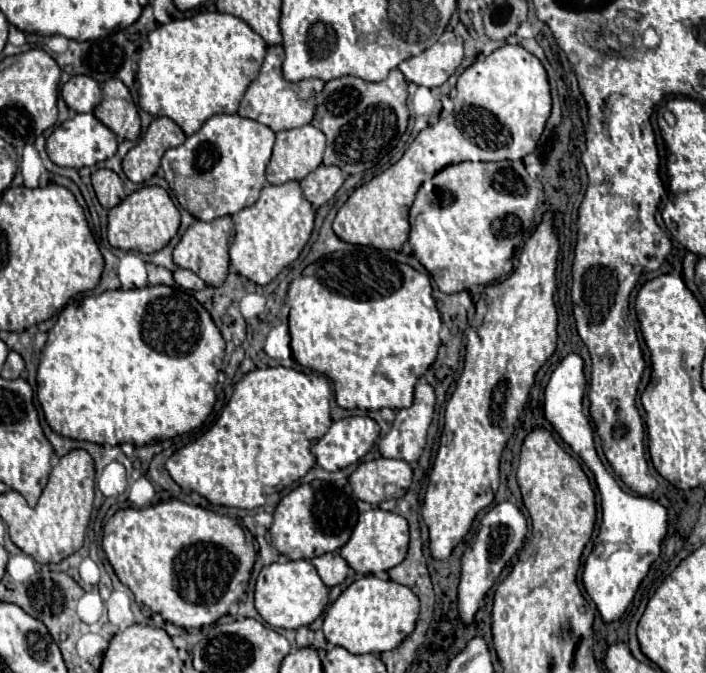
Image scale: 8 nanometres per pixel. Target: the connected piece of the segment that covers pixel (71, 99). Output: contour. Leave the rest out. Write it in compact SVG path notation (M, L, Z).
M74 75L68 83L62 85L62 99L66 101L68 109L76 113L92 113L100 103L102 93L94 79L86 75Z

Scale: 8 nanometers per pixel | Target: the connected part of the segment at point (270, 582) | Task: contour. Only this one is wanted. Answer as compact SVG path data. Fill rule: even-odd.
M306 559L266 565L258 575L256 611L272 627L298 629L310 625L314 619L322 615L326 605L328 605L328 587L322 583L320 575L316 573L316 567Z

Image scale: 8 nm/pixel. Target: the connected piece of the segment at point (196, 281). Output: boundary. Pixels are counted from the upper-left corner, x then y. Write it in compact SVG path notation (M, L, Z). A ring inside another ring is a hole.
M178 269L178 271L174 271L174 283L176 283L178 287L190 289L190 291L200 291L200 289L206 287L206 283L204 283L196 273L192 273L192 271L188 271L188 269Z

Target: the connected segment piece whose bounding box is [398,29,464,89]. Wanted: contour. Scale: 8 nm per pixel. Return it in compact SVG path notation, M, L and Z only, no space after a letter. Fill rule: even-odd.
M446 29L432 47L406 59L406 63L400 63L398 69L404 73L406 81L432 89L442 85L458 69L462 63L462 53L462 37L452 29Z

